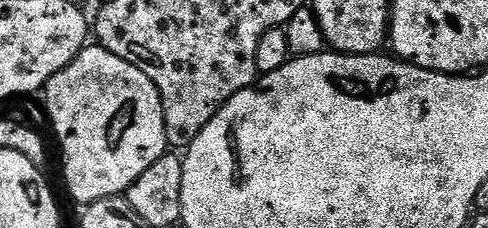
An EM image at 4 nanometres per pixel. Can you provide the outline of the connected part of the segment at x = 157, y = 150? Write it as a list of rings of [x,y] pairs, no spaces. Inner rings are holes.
[[[98,43],[88,44],[65,68],[57,71],[57,75],[50,77],[42,97],[51,129],[63,152],[63,181],[67,184],[67,193],[79,207],[126,194],[127,188],[168,152],[163,108],[150,79]]]

